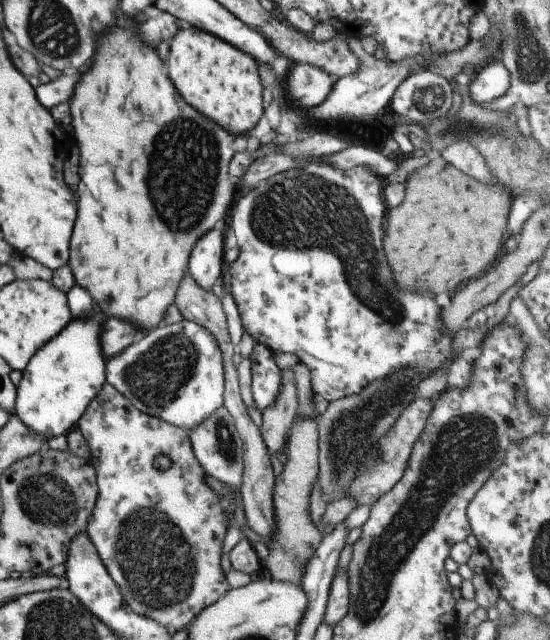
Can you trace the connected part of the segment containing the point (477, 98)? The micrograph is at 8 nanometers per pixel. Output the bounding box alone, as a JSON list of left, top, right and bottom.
[466,58,509,106]

